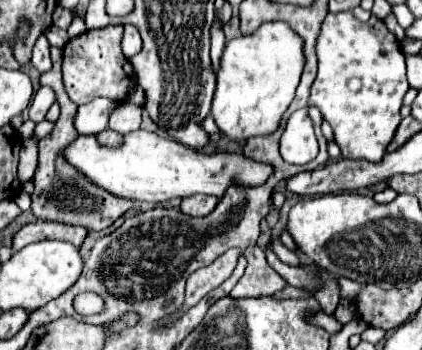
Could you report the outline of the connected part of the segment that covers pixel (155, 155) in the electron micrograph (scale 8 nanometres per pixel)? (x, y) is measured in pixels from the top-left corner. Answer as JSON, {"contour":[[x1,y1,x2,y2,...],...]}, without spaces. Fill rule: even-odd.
{"contour":[[143,130,123,136,123,144,119,148,103,148,95,136,79,136,63,150,63,158,95,186,109,190,113,196,137,202,167,202,193,194,211,194,221,198,233,180,241,186,259,186,273,172,271,166,253,162,243,154,203,154,175,140]]}

